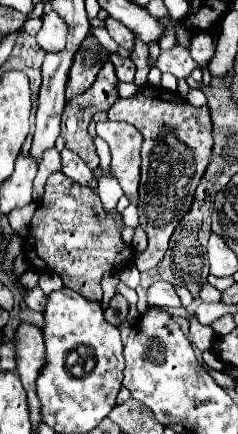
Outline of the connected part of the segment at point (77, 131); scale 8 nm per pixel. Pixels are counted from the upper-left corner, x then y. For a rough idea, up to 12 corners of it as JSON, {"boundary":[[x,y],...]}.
{"boundary":[[112,61],[80,97],[66,101],[62,135],[66,147],[90,169],[98,167],[88,123],[118,99]]}

